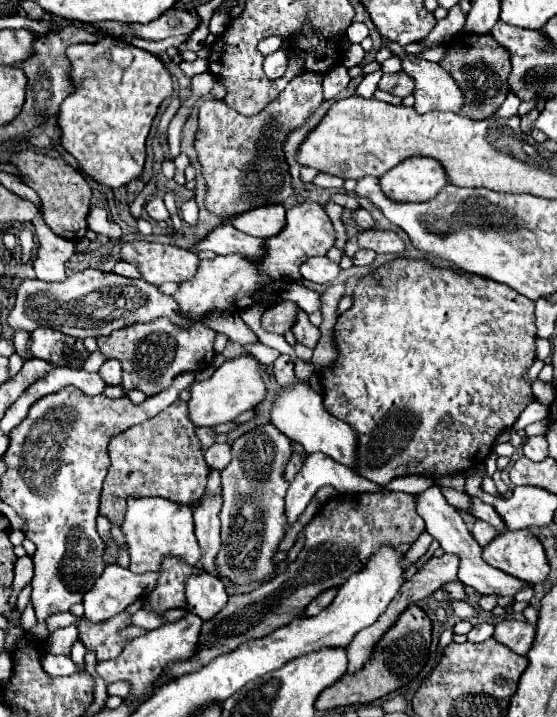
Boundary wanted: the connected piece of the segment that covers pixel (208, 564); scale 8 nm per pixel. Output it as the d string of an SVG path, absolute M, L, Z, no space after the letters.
M204 496L204 500L194 508L196 538L198 538L198 544L200 544L200 548L202 548L200 566L202 566L206 572L210 572L210 574L214 574L214 576L218 576L218 578L222 578L220 574L216 574L216 554L218 554L220 548L222 548L222 542L220 542L220 518L218 518L220 506L222 506L222 498L218 498L218 496Z

